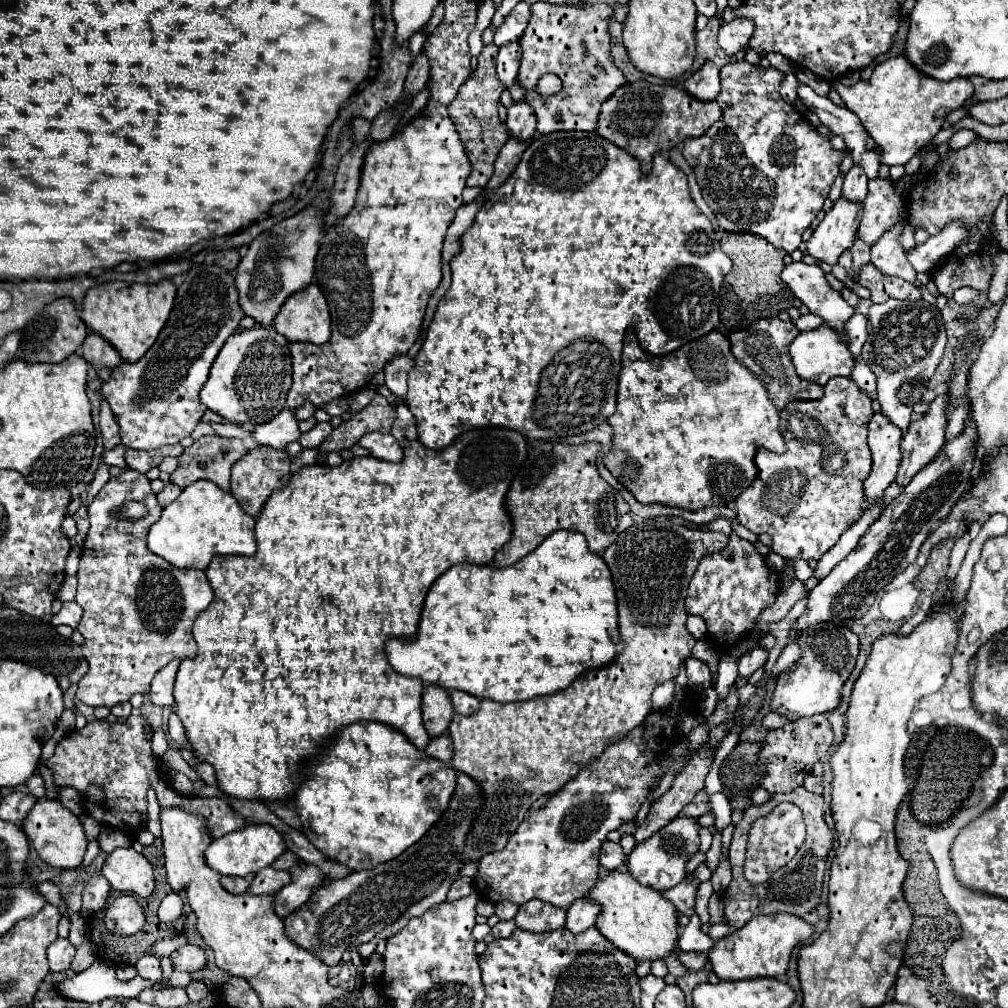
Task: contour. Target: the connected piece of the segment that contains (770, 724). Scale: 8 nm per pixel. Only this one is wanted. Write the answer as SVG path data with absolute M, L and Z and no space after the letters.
M771 712L771 714L767 714L767 716L763 718L763 726L769 728L769 730L777 730L777 728L785 726L787 722L789 722L787 716L781 716L781 714L775 714L775 712Z

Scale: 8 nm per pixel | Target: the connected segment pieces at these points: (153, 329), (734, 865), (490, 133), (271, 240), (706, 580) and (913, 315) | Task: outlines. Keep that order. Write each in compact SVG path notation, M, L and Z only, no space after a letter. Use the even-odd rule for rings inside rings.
M163 280L159 284L121 284L121 282L105 282L87 290L81 320L89 328L89 332L105 338L125 362L139 360L157 340L161 328L167 322L167 316L173 308L175 286L171 280Z
M801 786L791 794L773 794L769 804L765 804L761 808L749 806L743 814L743 820L735 826L735 832L733 832L733 842L729 848L729 862L731 862L731 870L733 870L733 880L731 880L729 888L723 892L723 904L725 904L723 912L725 912L725 920L729 920L729 924L735 930L743 928L753 916L759 916L759 914L785 912L785 914L793 914L793 916L805 916L805 914L813 912L821 902L821 888L823 888L823 876L825 876L825 868L827 868L827 854L833 846L833 834L823 818L823 812L825 812L823 796L811 794ZM781 802L793 802L801 808L805 824L807 824L807 840L799 848L797 856L787 866L777 870L765 884L751 884L745 880L743 875L749 828L753 826L753 822L757 818L769 814L769 804L781 804Z
M489 44L481 50L481 54L477 56L479 64L477 64L475 72L463 84L463 90L459 90L457 98L449 106L449 116L455 122L457 134L461 138L461 144L463 144L465 154L467 154L471 168L473 168L471 176L467 180L467 186L485 188L485 184L493 176L493 164L499 156L499 150L503 148L505 140L509 138L509 128L505 126L505 122L499 120L499 112L497 112L499 96L505 90L505 86L497 78L497 70L495 70L497 52L499 52L499 48L495 44Z
M321 194L313 202L313 206L279 222L273 230L257 236L249 244L247 254L241 258L235 272L239 304L245 316L251 316L259 326L269 328L283 302L291 294L307 288L313 282L317 242L323 234L323 228L319 228L319 220L323 220L323 204L327 204L327 200L329 196Z
M733 532L727 548L703 556L699 562L687 590L685 610L687 614L701 616L707 624L707 634L719 642L721 650L729 650L755 626L759 614L773 606L779 584L781 576L767 566L755 546Z
M887 300L873 304L869 310L871 334L863 346L861 358L877 376L877 394L883 408L883 416L889 418L901 432L907 432L911 424L913 404L923 396L929 378L933 376L943 352L945 352L945 326L937 306L927 300L915 304L903 304L901 300Z

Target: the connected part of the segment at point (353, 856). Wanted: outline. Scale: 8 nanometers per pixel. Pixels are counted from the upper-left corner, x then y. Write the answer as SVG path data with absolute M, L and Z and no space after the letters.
M357 722L343 728L323 752L307 762L307 776L299 784L293 802L303 822L303 834L331 860L349 870L371 870L377 864L397 858L409 846L421 840L447 810L455 792L455 768L429 758L415 748L401 732L379 722Z

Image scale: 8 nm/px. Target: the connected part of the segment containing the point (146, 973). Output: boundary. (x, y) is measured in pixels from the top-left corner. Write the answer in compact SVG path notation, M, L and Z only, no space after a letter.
M141 956L139 962L135 964L135 970L141 978L145 980L151 980L151 982L159 982L163 976L161 976L161 966L159 966L159 958L155 956Z

